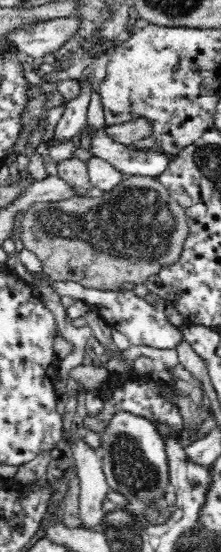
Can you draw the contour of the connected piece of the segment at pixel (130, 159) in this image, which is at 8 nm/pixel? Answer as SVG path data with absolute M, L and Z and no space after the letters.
M97 130L86 144L93 156L113 164L118 171L128 176L158 177L173 160L173 156L161 150L127 149L126 145L113 142L102 130Z

